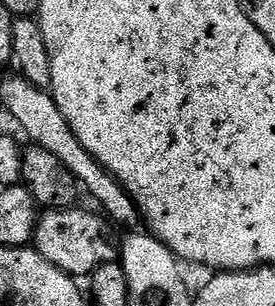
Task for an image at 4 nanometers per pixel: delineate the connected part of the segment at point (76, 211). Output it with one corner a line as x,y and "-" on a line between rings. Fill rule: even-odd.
82,208
45,210
38,218
32,242
33,248
44,259
48,259
48,263
75,279
89,278
104,263
115,261
120,253
116,237
114,241
115,230
108,224
107,218
101,212
89,213

